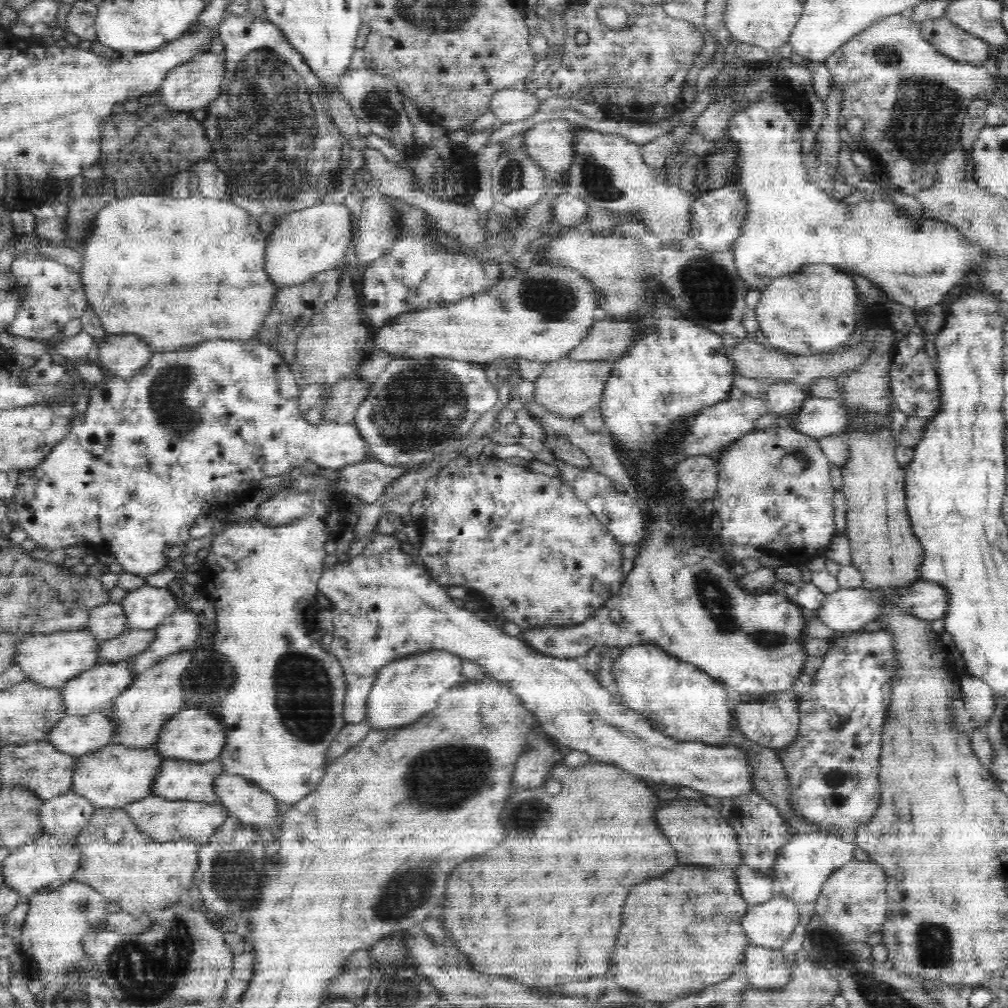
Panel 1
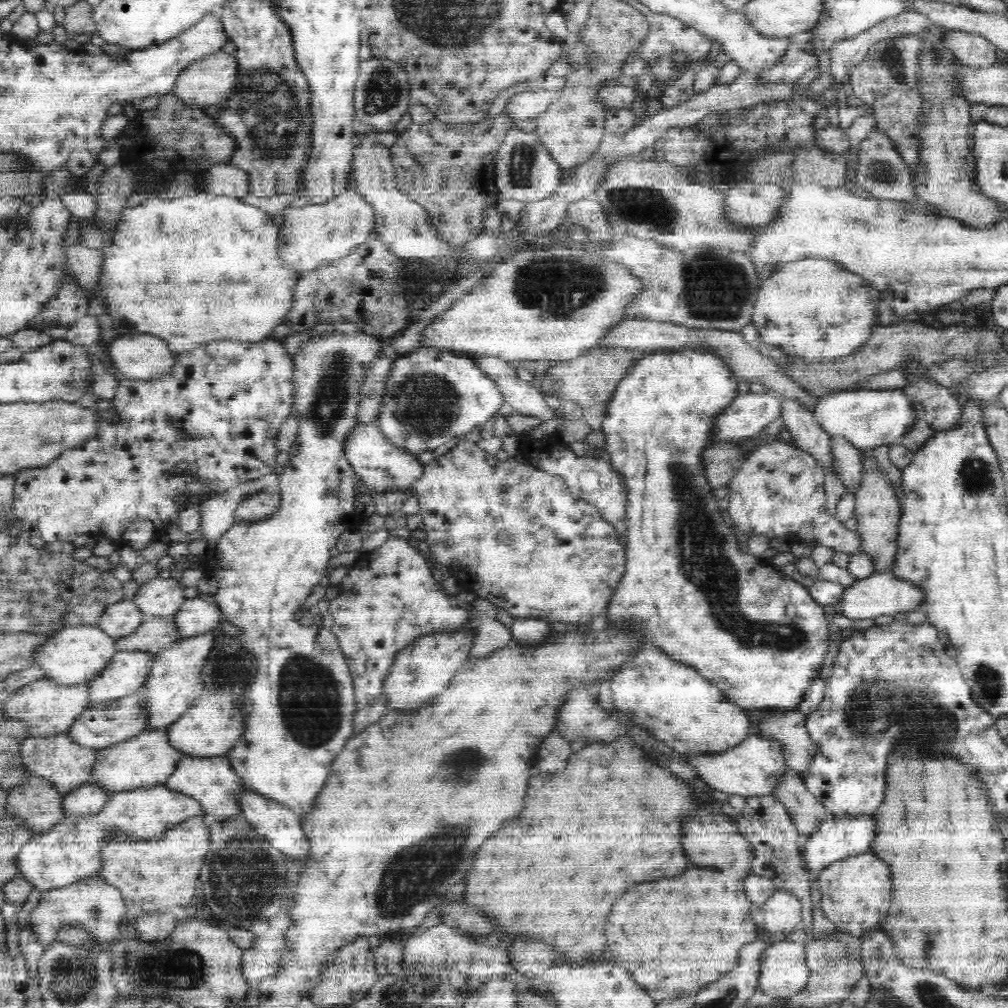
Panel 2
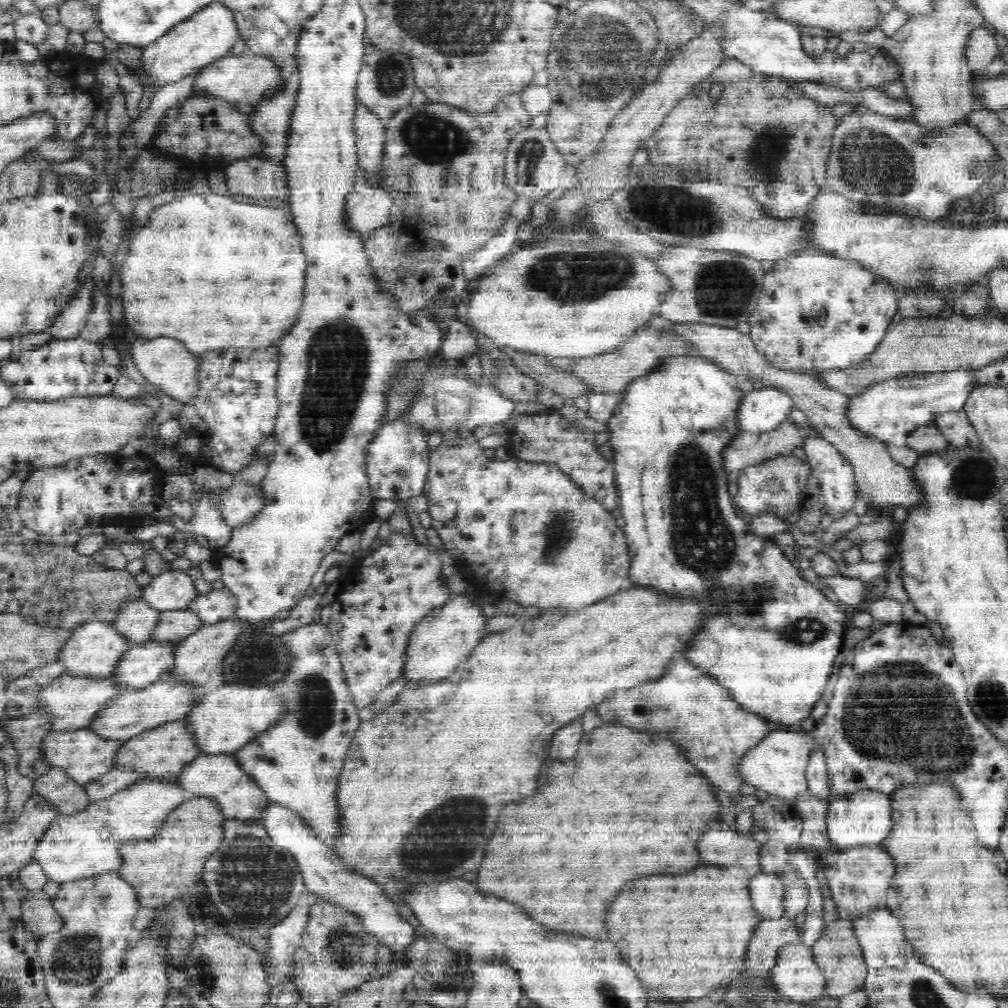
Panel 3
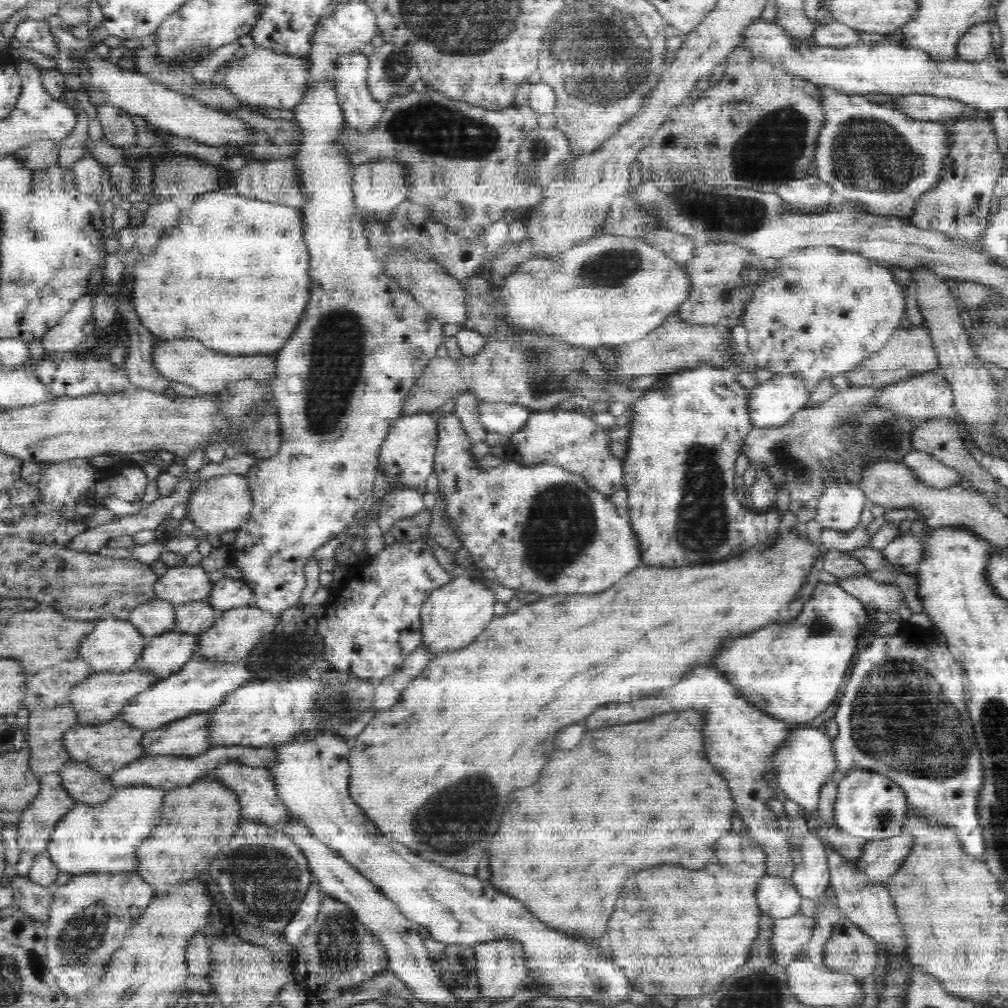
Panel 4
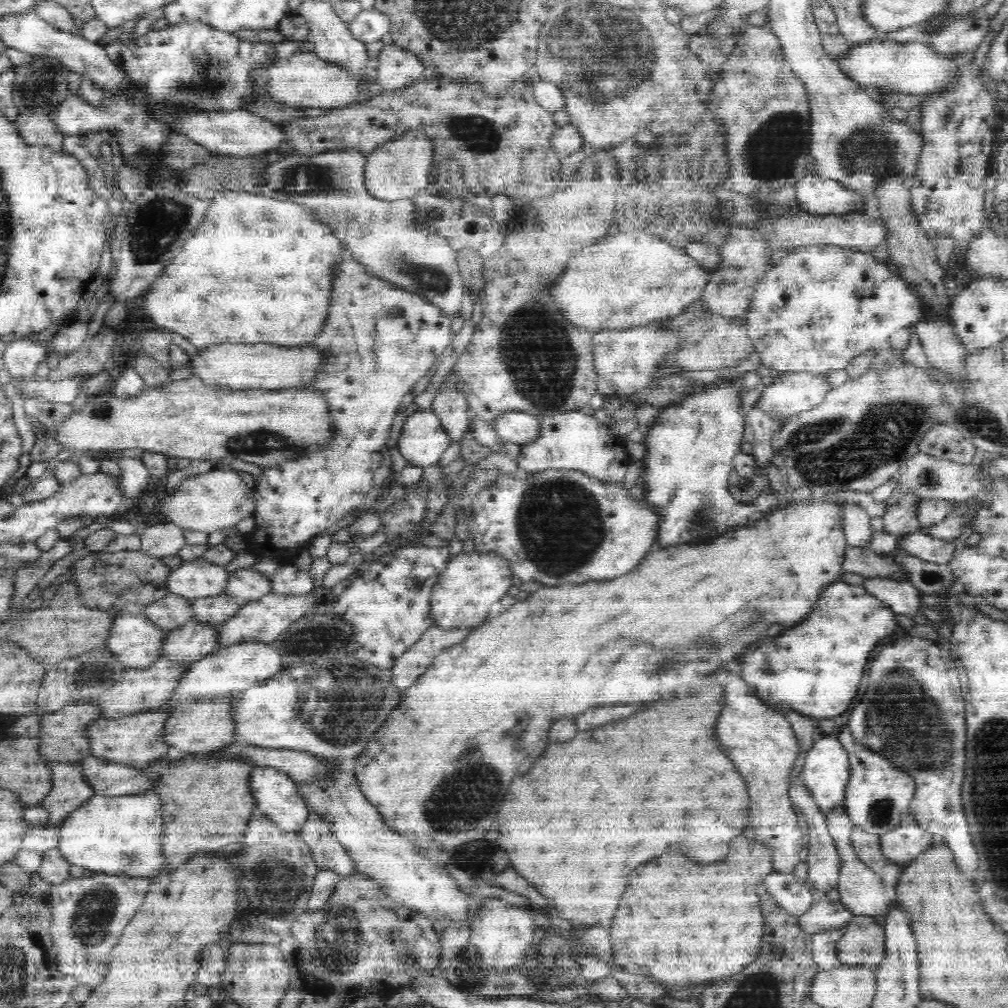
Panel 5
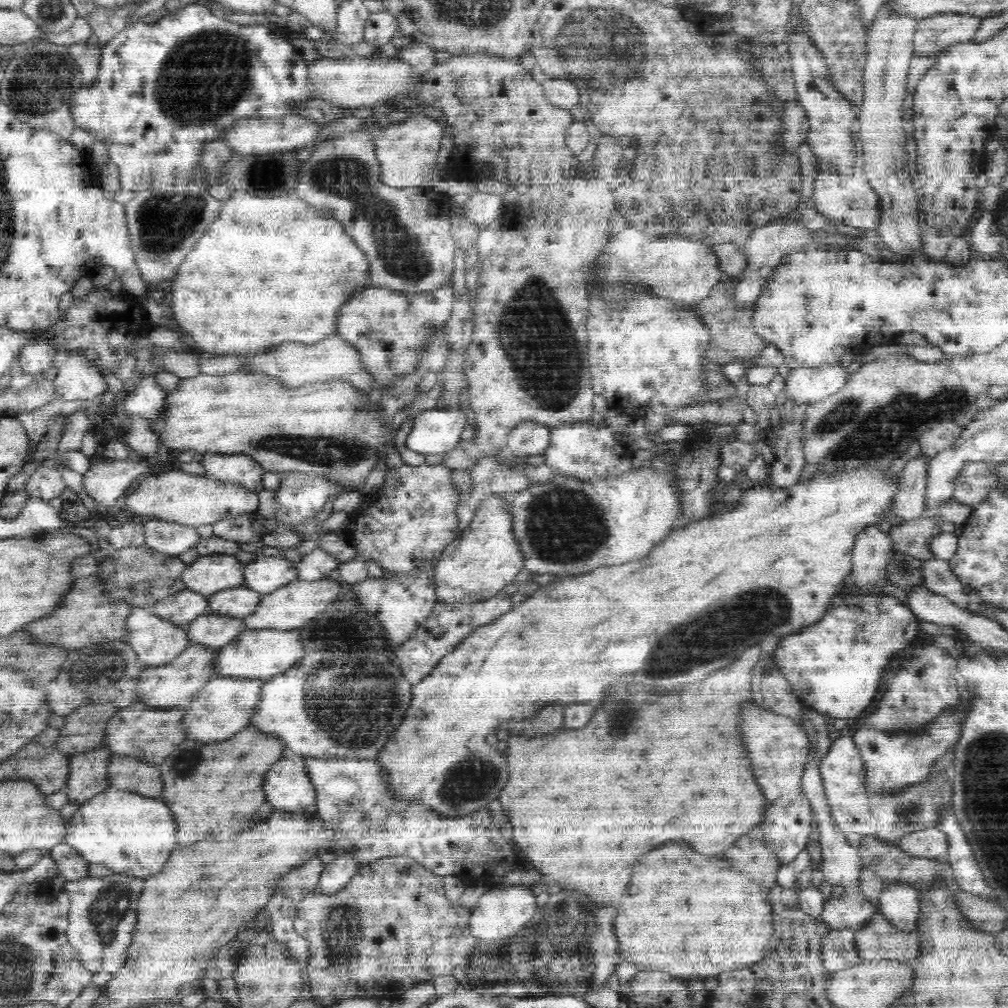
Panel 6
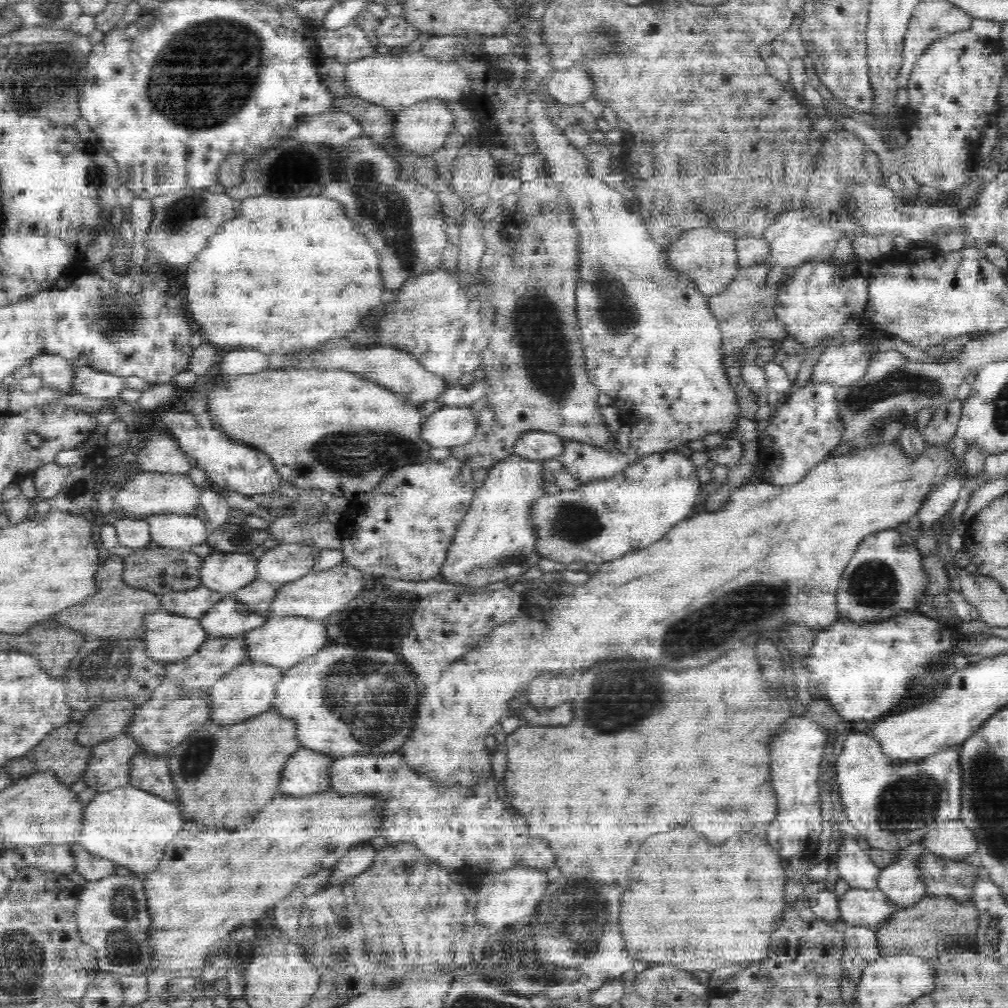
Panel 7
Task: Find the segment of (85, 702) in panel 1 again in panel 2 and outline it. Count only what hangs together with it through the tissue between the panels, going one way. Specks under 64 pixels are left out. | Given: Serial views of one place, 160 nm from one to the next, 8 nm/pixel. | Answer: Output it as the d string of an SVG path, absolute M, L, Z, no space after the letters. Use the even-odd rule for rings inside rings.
M149 650L118 651L100 676L88 684L91 686L92 709L118 702L145 686L158 652Z

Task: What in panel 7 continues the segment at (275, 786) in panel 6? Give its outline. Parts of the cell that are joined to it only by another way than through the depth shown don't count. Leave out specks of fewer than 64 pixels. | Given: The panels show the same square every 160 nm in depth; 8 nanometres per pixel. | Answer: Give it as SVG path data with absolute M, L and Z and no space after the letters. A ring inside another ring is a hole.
M300 748L285 766L280 792L294 796L324 792L332 784L335 760L336 757L325 752Z

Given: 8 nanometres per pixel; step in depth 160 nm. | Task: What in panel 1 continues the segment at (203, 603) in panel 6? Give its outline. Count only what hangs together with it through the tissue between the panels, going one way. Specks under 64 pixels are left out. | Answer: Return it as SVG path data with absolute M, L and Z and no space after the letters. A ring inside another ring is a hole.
M109 602L93 608L88 628L103 642L130 629L125 608L118 602Z

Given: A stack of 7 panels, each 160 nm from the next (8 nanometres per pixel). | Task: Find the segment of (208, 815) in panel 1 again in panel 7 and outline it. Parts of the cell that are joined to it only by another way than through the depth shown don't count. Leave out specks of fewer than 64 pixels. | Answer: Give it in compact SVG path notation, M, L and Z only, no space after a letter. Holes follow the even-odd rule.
M129 783L91 798L76 842L88 852L115 860L144 876L158 868L166 846L182 831L186 822L182 814L173 802Z

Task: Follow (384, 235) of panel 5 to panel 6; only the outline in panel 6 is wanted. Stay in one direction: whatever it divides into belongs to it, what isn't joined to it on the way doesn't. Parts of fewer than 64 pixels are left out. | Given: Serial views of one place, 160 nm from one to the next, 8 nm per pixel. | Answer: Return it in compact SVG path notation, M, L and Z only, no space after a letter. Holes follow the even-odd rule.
M364 129L342 134L341 137L321 142L313 150L308 162L301 168L301 179L296 186L296 194L316 208L331 210L334 218L342 220L346 232L356 240L356 244L364 250L370 261L370 286L374 289L386 289L407 295L431 291L444 284L444 280L454 271L453 256L456 242L450 230L449 215L430 214L430 210L422 204L428 198L435 199L432 185L390 186L381 181L382 165L376 154L374 136Z

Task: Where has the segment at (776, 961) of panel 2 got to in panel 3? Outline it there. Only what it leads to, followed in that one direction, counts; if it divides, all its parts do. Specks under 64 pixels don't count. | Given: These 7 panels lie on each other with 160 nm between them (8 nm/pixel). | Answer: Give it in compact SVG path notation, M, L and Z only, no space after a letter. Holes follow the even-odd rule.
M802 942L784 947L778 966L771 972L777 989L797 1003L828 998L829 980L823 968L816 964L812 948Z

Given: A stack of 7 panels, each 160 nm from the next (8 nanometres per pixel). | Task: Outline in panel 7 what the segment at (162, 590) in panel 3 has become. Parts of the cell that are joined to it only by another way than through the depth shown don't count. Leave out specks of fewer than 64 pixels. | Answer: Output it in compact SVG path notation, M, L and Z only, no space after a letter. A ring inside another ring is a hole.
M212 552L205 558L199 575L202 585L226 594L253 583L258 571L259 559L252 553Z

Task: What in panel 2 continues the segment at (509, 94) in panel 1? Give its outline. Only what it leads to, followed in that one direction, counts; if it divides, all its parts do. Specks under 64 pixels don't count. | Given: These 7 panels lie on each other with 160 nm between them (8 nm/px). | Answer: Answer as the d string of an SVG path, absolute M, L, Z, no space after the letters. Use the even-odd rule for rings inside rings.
M545 89L524 90L511 98L505 106L515 118L538 118L554 101L556 92Z

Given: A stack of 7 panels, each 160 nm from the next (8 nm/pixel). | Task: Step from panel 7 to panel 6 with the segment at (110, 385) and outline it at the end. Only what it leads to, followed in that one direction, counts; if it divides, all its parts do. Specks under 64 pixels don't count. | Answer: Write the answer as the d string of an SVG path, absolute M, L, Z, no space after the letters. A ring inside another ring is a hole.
M76 353L62 356L58 368L55 385L61 400L96 400L108 392L101 370Z

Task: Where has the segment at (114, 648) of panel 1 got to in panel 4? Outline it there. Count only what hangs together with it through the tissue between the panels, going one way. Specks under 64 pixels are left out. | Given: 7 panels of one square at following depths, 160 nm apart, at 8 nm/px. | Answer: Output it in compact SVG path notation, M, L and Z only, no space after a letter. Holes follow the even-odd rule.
M209 597L179 604L176 606L177 626L173 630L203 633L214 627L226 611L226 608L214 608Z

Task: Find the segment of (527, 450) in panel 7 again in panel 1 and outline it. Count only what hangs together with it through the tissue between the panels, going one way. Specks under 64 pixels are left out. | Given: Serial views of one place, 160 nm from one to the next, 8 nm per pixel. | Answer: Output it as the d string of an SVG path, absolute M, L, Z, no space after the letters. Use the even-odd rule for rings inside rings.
M394 357L386 369L375 378L370 394L357 412L355 424L375 454L384 464L400 465L430 462L472 428L474 422L498 404L498 389L488 381L486 365L446 357Z

